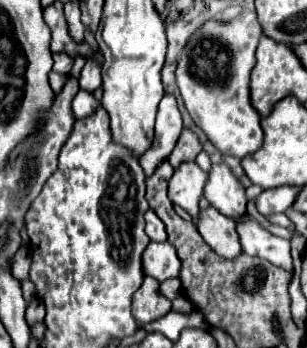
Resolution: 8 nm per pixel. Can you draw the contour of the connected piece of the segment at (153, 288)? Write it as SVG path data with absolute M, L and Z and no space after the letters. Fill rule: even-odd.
M146 276L132 296L132 314L138 324L148 324L170 312L170 300L160 294L160 282Z

